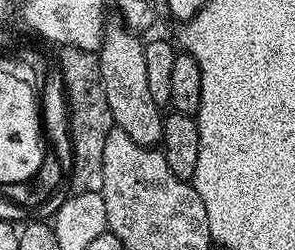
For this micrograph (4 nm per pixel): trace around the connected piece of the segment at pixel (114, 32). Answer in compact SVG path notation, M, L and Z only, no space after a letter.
M124 24L112 25L104 30L97 58L113 124L116 128L127 131L127 135L131 135L135 143L156 146L161 139L163 113L155 99L151 99L151 91L147 91L147 66L143 59L145 47L142 38Z

